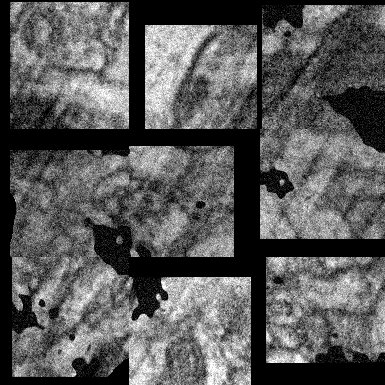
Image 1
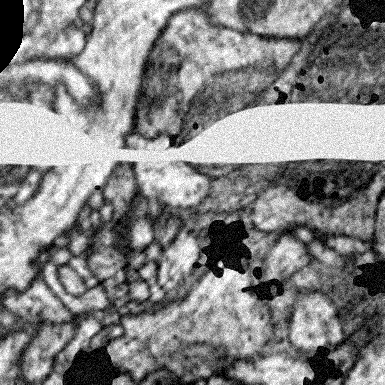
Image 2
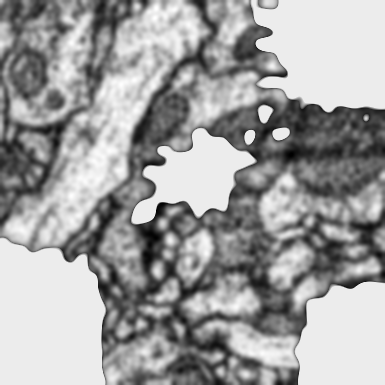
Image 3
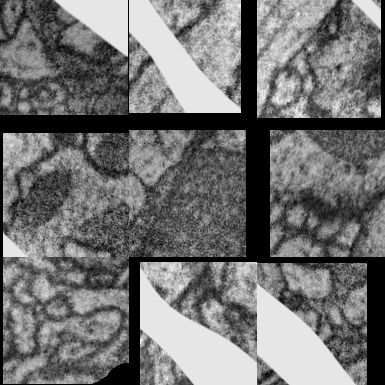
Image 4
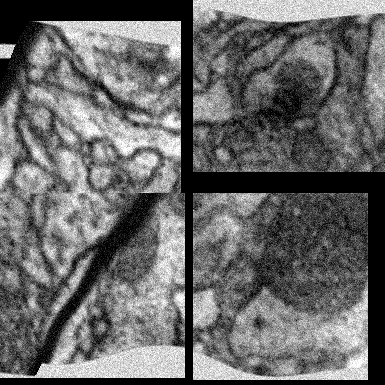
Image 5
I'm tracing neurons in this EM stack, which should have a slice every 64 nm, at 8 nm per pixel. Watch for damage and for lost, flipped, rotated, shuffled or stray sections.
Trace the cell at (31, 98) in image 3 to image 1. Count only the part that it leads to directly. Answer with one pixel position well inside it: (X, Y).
(59, 30)

